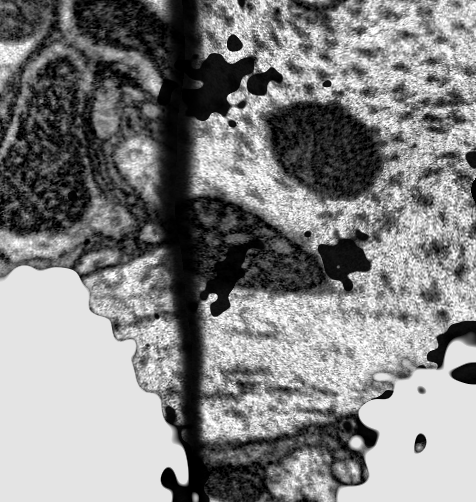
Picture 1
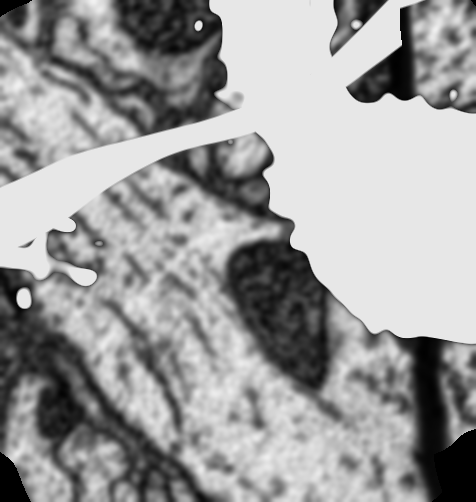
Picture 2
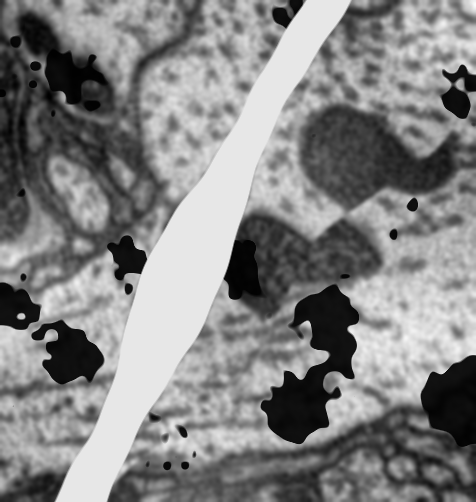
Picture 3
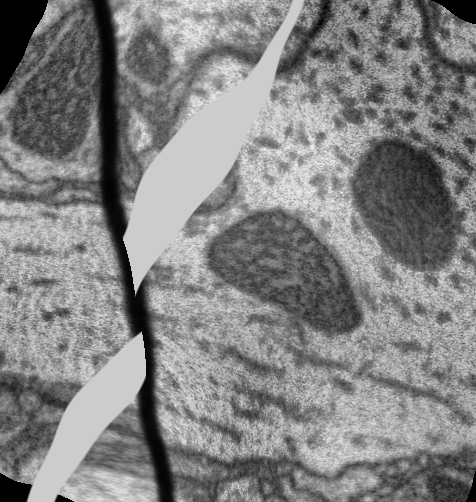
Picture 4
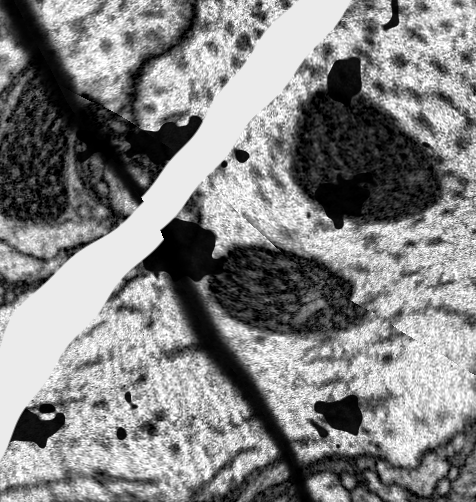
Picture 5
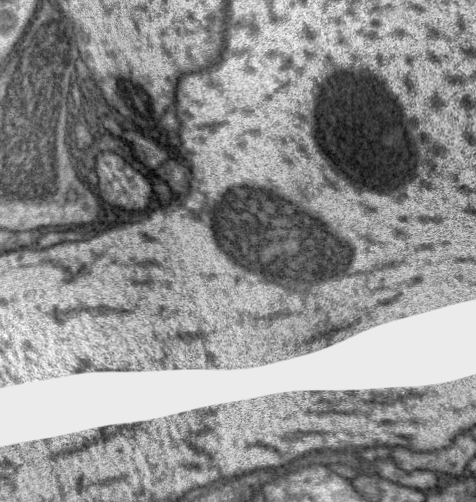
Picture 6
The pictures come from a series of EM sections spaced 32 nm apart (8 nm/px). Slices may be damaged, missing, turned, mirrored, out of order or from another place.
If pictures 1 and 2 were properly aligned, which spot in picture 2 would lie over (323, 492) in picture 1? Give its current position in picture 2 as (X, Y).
(92, 485)

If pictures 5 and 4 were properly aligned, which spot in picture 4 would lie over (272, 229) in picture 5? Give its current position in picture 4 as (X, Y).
(318, 222)

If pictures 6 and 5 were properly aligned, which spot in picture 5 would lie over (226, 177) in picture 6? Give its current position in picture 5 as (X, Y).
(235, 234)

